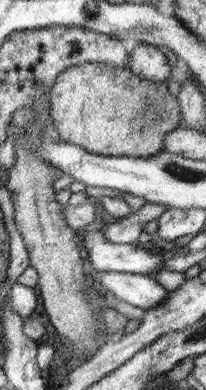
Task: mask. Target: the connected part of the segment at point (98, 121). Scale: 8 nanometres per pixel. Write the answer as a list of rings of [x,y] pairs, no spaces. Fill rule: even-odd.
[[[85,63],[69,68],[62,73],[48,91],[48,111],[51,111],[53,127],[56,128],[63,142],[77,144],[85,151],[104,156],[133,156],[148,158],[164,151],[166,135],[177,128],[186,127],[180,114],[178,96],[173,96],[165,87],[159,89],[148,79],[141,79],[137,73],[128,67],[115,68],[101,63]],[[155,101],[154,110],[146,110],[145,105]],[[159,105],[165,105],[164,110],[158,110]]]

